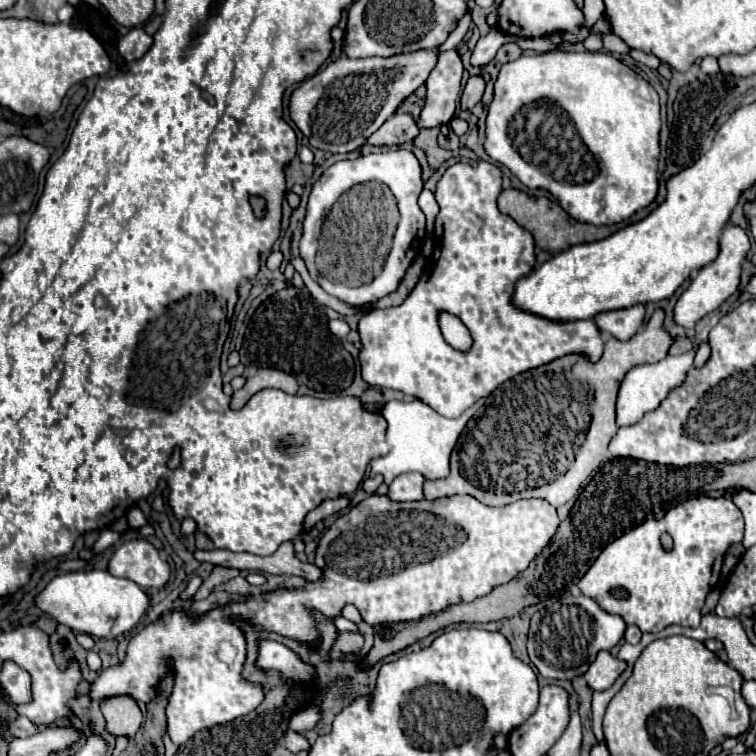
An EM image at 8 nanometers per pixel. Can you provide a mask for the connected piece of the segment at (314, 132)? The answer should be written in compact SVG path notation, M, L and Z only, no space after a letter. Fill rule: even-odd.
M438 48L432 50L418 50L418 52L408 52L408 54L394 54L388 58L372 56L372 58L348 58L342 56L334 62L330 62L326 68L318 70L314 76L306 78L300 88L292 94L290 100L290 110L292 110L292 120L296 126L302 130L302 134L310 140L312 148L324 150L324 152L354 152L360 150L368 136L376 132L402 104L404 98L414 94L430 76L430 72L436 66L438 60Z

